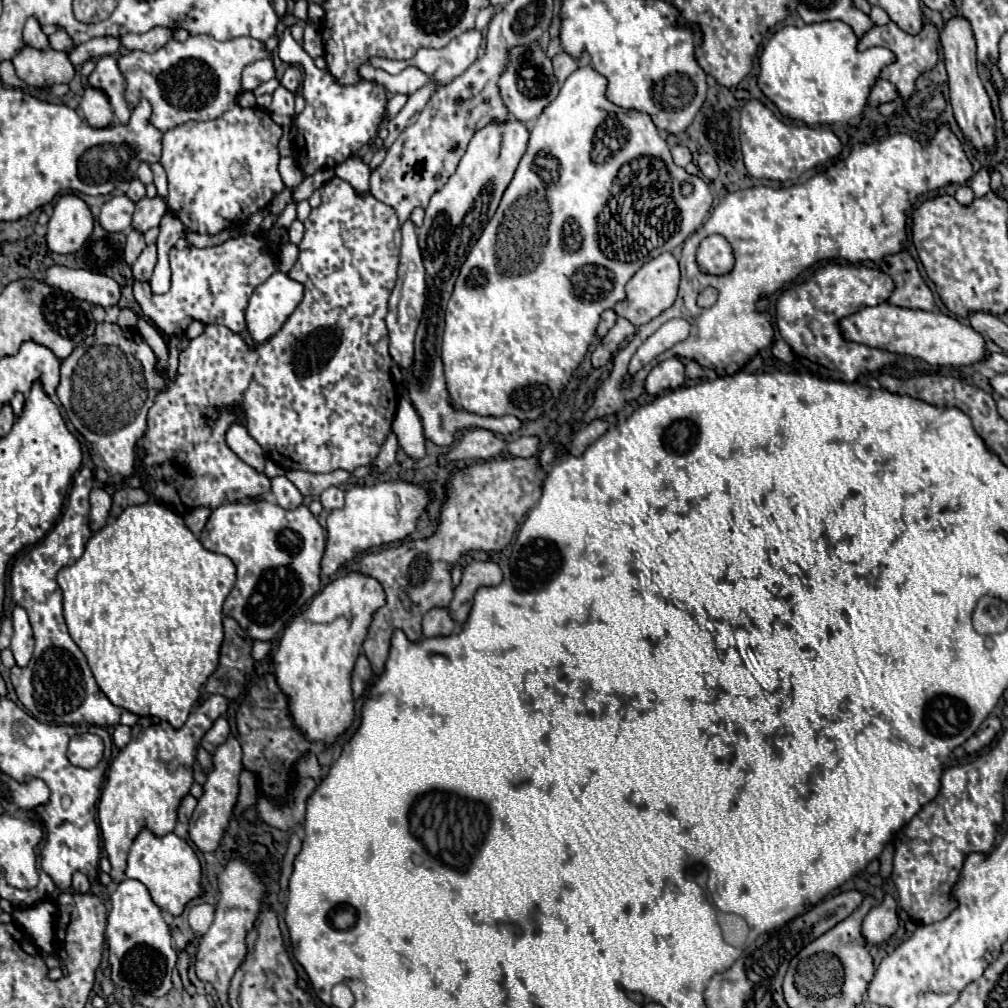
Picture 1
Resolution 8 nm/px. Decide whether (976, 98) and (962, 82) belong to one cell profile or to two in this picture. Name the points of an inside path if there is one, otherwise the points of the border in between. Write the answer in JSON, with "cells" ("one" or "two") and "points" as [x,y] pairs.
{"cells":"one","points":[[964,94]]}

